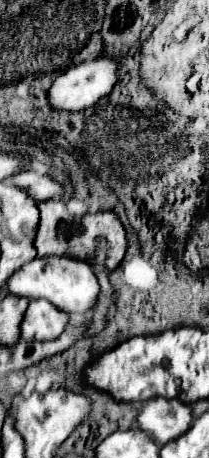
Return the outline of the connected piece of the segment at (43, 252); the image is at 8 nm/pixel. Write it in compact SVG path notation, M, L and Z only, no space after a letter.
M44 201L40 203L38 209L40 209L40 225L34 241L38 257L62 255L62 257L80 259L92 265L104 265L110 271L118 269L128 249L128 237L120 217L114 211L72 217L62 201Z

